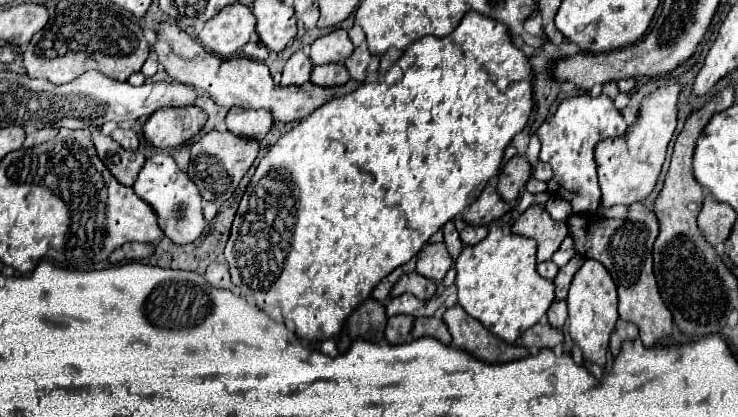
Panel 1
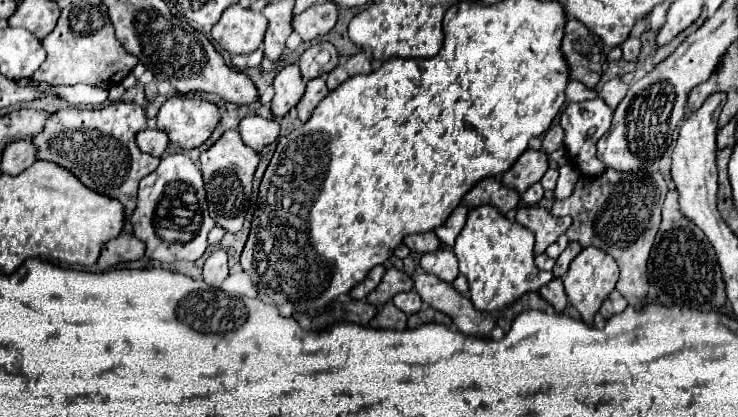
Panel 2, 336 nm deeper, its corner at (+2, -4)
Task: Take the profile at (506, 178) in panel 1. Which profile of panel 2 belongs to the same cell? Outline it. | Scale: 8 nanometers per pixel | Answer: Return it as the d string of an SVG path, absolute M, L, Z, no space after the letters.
M525 150L519 160L503 174L501 182L507 188L523 194L529 186L539 182L547 170L547 154L537 150Z

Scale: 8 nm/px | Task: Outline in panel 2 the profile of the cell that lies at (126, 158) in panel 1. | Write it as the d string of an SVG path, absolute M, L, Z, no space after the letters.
M111 104L101 110L65 108L51 116L43 132L33 136L37 158L69 168L85 186L105 196L117 198L131 216L137 204L137 184L143 176L159 166L159 158L141 152L135 144L135 134L147 128L147 116L137 104Z

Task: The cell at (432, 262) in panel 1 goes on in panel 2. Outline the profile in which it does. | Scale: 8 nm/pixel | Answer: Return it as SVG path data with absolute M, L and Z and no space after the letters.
M441 248L439 252L431 252L431 254L423 254L421 258L421 268L429 274L435 274L437 278L445 280L445 282L453 282L459 274L457 268L457 258L453 254L453 250L445 250Z

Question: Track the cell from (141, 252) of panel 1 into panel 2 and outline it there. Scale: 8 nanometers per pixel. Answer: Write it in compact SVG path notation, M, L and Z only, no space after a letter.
M121 232L115 240L107 242L103 246L103 252L99 256L99 270L109 270L119 262L129 262L129 260L141 260L145 254L145 244L135 238L129 232Z

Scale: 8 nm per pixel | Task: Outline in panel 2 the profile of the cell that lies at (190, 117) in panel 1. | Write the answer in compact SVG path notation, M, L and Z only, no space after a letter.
M169 98L157 114L157 128L181 148L201 146L217 122L219 108L201 98Z

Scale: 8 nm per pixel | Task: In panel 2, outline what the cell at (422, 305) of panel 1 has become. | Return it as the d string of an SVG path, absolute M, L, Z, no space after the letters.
M409 290L409 292L403 292L403 294L393 296L393 304L399 310L403 310L405 314L415 314L421 308L421 298L419 298L419 294L415 290Z

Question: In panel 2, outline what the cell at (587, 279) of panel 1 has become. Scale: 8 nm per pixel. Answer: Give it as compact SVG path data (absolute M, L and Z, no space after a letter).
M593 246L583 248L581 254L571 262L569 272L563 278L563 284L565 284L565 292L567 292L571 306L575 306L579 310L581 320L585 324L593 326L595 314L599 312L601 304L609 298L609 294L615 290L617 280L619 280L619 268L617 268L615 260L609 254L603 254L603 250L597 250Z

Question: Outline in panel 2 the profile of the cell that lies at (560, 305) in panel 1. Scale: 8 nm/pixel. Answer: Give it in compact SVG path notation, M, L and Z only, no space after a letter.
M559 278L551 280L549 284L545 284L539 294L557 310L557 312L563 312L567 308L567 296L565 296L565 290L563 290L563 282Z

